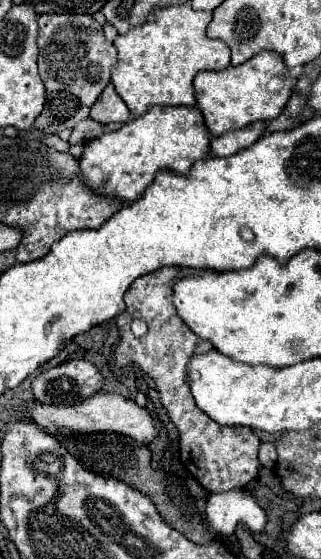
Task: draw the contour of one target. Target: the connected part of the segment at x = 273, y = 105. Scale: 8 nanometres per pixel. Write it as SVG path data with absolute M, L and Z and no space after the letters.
M260 52L240 66L226 66L224 70L206 70L194 76L196 106L204 114L204 124L212 136L228 130L238 130L258 120L272 120L288 102L296 78L288 74L282 58L274 52Z

